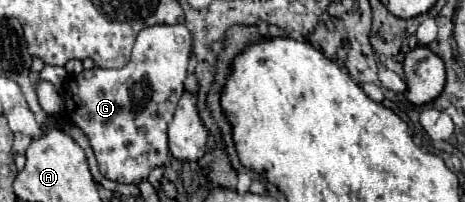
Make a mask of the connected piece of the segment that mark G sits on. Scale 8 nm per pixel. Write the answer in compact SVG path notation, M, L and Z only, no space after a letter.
M155 24L147 26L139 32L137 42L131 52L129 64L123 68L91 68L83 70L81 74L73 76L65 88L65 114L67 118L87 136L97 164L99 172L113 182L125 182L125 184L139 184L149 176L149 172L157 166L163 166L169 160L169 148L167 148L167 124L173 120L173 110L183 96L183 82L187 78L187 64L191 56L191 32L185 24Z

